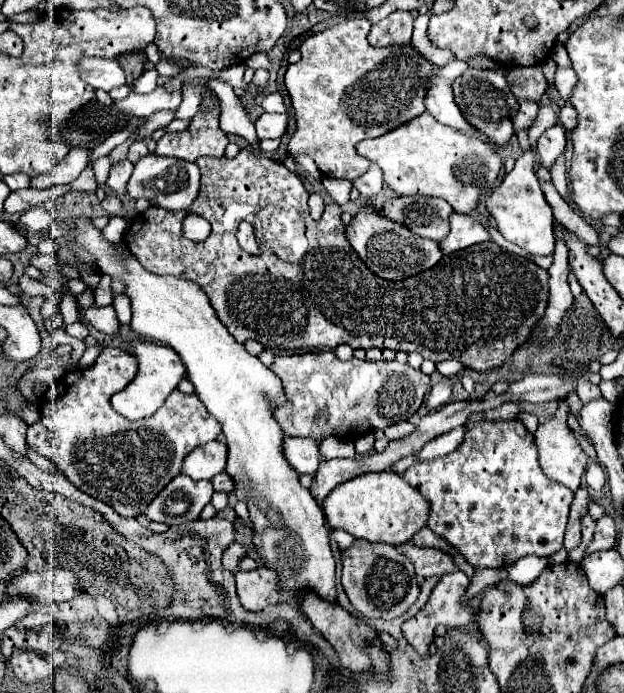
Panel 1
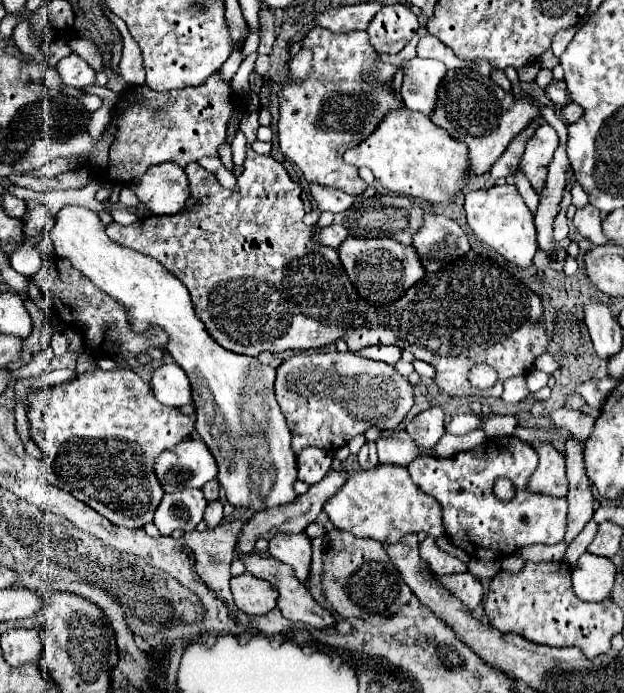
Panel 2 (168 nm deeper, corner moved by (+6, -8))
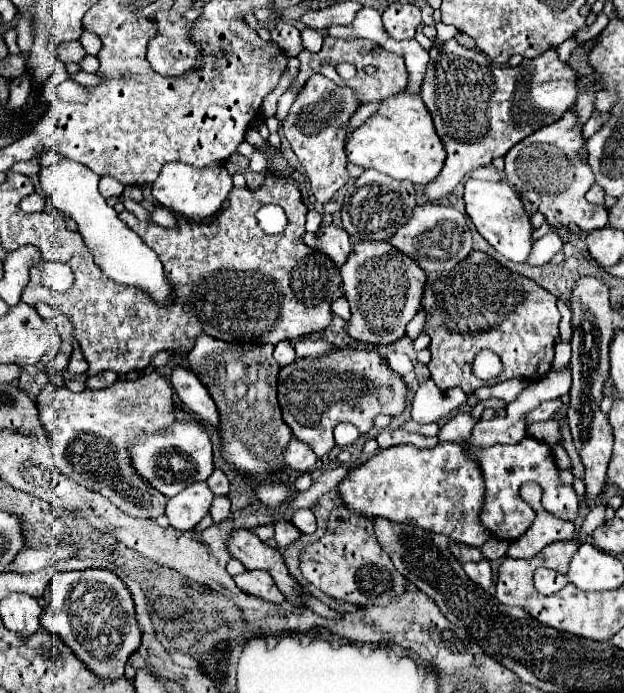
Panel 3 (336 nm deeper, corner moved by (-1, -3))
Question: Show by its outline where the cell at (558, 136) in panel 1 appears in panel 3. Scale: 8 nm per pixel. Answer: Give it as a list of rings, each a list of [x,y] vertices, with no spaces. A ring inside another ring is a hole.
[[[566,111],[556,123],[538,129],[514,145],[504,157],[504,171],[506,179],[516,187],[516,191],[530,199],[536,209],[544,213],[548,223],[576,223],[584,233],[590,233],[604,227],[604,215],[608,215],[608,211],[602,205],[592,205],[584,199],[584,193],[592,187],[594,179],[590,167],[578,161],[578,151],[582,145],[584,139],[582,133],[576,131],[576,115]]]

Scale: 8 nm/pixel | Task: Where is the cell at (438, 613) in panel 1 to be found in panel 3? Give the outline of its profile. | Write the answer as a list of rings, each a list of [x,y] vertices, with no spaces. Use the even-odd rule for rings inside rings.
[[[486,559],[478,561],[478,563],[464,563],[462,565],[466,575],[476,583],[480,585],[482,589],[488,589],[490,583],[492,583],[492,569],[490,569],[490,563]]]

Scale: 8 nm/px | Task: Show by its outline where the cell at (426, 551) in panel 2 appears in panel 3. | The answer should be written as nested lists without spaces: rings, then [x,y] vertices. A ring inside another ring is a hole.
[[[452,543],[450,545],[450,551],[452,551],[452,555],[460,561],[460,563],[468,563],[468,561],[480,561],[482,559],[482,553],[480,553],[480,549],[476,547],[468,547],[468,545],[464,545],[464,543]]]

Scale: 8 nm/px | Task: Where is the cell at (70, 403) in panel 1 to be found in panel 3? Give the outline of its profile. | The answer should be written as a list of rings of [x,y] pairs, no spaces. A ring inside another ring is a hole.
[[[152,371],[136,381],[118,379],[110,387],[86,389],[78,395],[70,393],[66,385],[48,383],[40,389],[36,407],[62,475],[104,495],[132,517],[156,519],[164,515],[168,499],[136,473],[130,459],[130,443],[140,433],[164,431],[176,421],[172,387],[164,377]]]

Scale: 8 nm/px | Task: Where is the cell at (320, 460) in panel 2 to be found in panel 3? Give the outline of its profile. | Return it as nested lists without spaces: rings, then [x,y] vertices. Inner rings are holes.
[[[294,437],[290,441],[290,445],[286,447],[286,451],[284,451],[284,461],[286,461],[286,465],[290,469],[306,473],[306,471],[310,471],[314,467],[316,455],[314,455],[314,451],[308,445],[296,441],[296,437]]]

